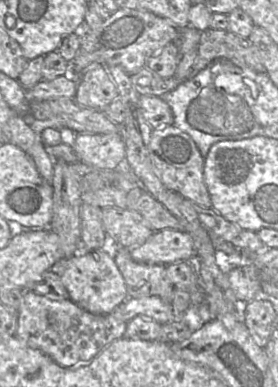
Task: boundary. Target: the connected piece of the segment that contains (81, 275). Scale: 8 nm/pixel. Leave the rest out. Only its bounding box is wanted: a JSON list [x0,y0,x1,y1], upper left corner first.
[51,250,129,314]

